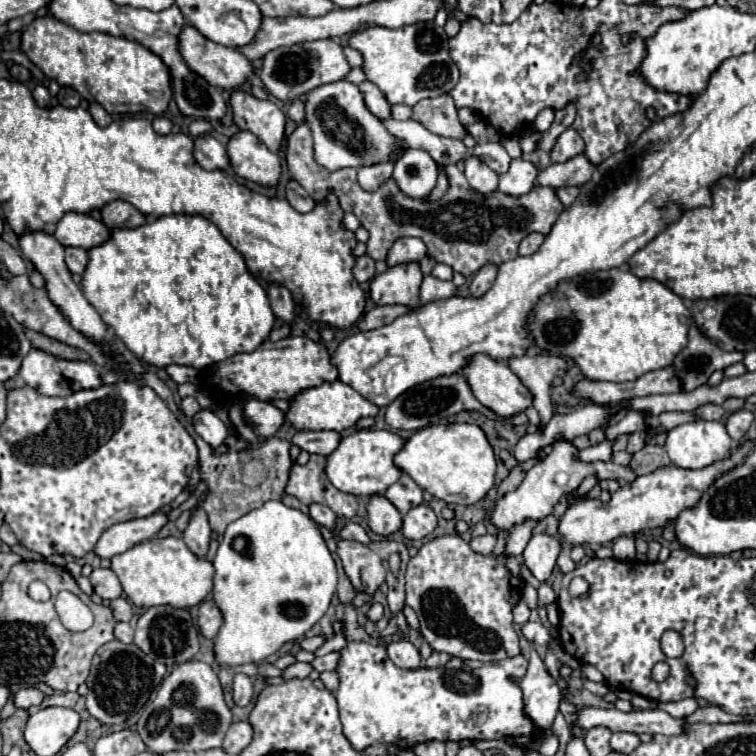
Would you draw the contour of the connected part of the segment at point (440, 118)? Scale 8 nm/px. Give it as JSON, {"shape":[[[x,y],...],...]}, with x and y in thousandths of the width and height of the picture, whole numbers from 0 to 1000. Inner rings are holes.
{"shape":[[[595,124],[579,127],[574,132],[556,132],[548,140],[545,156],[553,159],[563,172],[582,180],[606,183],[606,185],[614,185],[619,180],[616,167],[608,161],[606,143]]]}

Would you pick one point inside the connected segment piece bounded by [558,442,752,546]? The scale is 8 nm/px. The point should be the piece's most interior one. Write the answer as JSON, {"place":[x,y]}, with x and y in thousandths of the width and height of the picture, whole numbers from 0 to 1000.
{"place":[864,660]}

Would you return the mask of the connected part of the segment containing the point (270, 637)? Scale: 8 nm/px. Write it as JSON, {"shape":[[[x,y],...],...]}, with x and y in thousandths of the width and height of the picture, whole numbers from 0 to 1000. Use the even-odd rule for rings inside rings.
{"shape":[[[370,661],[347,667],[299,698],[283,738],[283,751],[280,788],[296,815],[296,825],[283,844],[283,868],[294,884],[304,886],[328,876],[347,876],[365,865],[378,849],[402,841],[431,812],[447,772],[444,743],[431,722],[423,696],[407,680],[376,669]]]}

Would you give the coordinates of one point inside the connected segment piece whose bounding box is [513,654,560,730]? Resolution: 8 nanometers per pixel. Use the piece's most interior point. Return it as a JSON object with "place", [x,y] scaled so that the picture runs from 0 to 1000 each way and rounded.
{"place":[716,917]}

